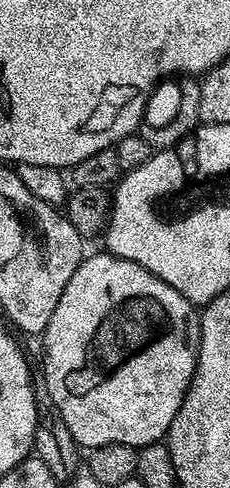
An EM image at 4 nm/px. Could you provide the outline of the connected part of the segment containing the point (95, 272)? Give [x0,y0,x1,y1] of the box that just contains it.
[41,251,199,450]

